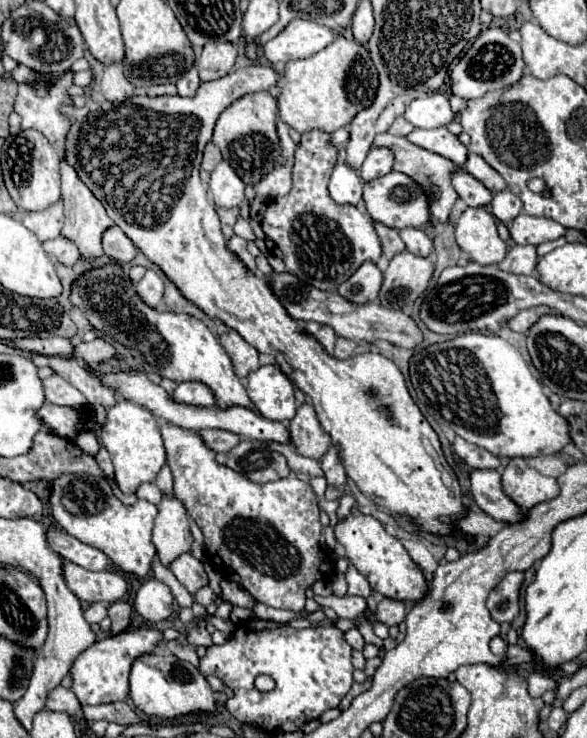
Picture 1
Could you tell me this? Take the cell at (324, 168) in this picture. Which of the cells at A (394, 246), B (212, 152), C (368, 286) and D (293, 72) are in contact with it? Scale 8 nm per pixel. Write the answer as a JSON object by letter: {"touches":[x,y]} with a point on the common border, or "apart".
{"A":{"touches":[378,237]},"B":"apart","C":{"touches":[355,271]},"D":{"touches":[317,129]}}

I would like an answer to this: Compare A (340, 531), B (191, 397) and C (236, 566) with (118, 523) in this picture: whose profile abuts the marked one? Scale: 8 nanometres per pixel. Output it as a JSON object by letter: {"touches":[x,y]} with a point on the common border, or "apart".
{"A":"apart","B":"apart","C":"apart"}

